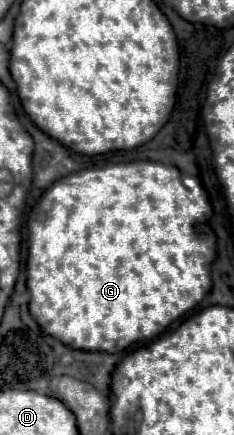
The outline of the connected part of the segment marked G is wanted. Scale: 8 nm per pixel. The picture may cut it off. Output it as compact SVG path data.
M139 160L104 165L73 172L57 180L41 198L37 208L29 218L29 258L27 258L27 288L31 294L29 312L43 328L45 334L61 340L63 344L77 350L97 350L97 352L121 352L133 342L149 340L163 334L179 316L195 308L203 296L211 290L211 264L215 260L215 234L209 226L212 206L199 178L181 174L175 166L161 162Z

